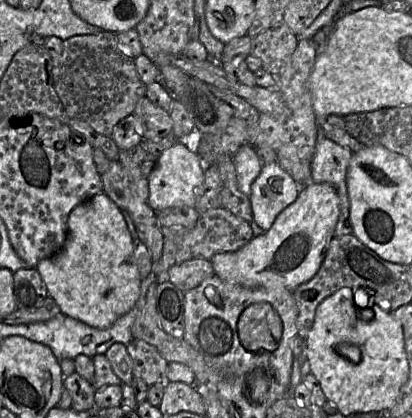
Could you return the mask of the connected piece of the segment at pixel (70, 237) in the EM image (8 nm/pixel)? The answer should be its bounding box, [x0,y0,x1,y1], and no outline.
[35,193,141,329]

